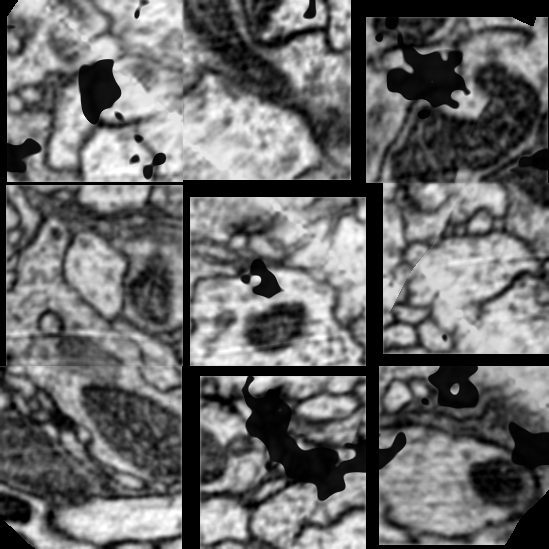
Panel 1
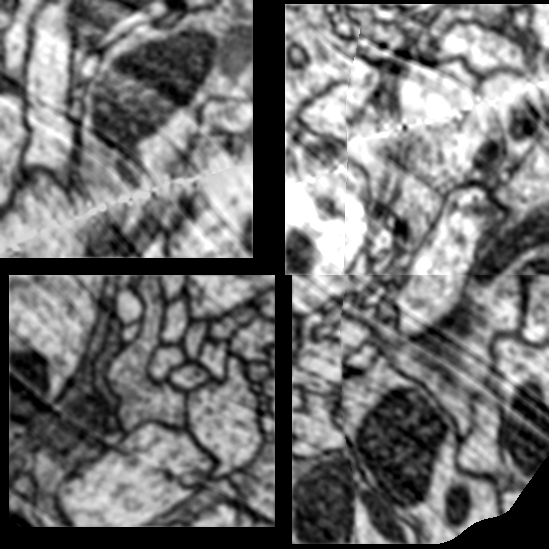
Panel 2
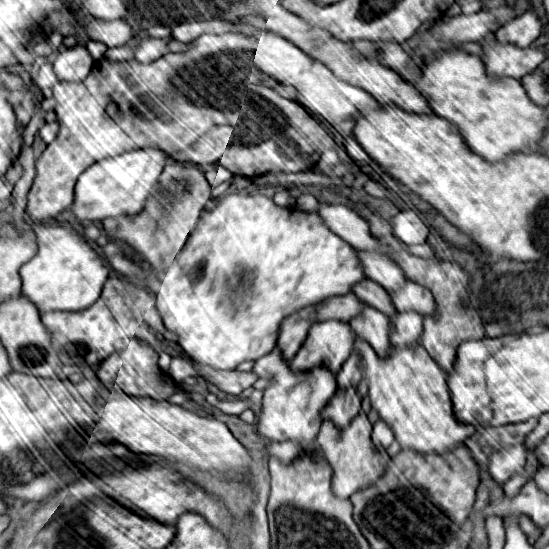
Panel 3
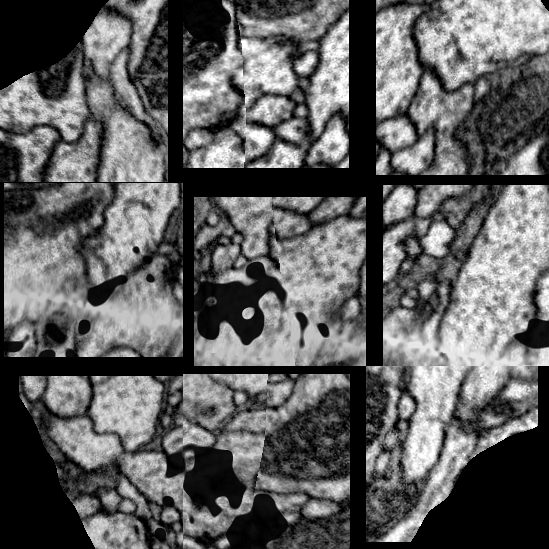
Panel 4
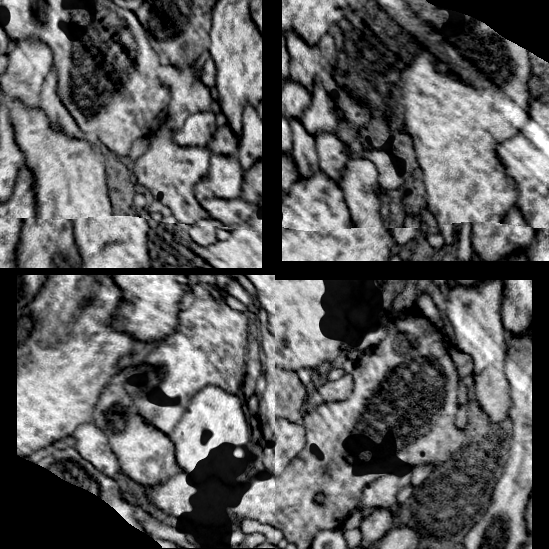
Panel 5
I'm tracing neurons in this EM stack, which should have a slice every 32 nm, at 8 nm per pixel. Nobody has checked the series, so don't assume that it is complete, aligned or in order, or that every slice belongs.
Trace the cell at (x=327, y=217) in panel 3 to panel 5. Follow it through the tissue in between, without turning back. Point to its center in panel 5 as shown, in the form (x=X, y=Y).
(x=360, y=188)

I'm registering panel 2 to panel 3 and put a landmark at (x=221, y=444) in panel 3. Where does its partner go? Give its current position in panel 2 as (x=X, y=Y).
(x=415, y=311)

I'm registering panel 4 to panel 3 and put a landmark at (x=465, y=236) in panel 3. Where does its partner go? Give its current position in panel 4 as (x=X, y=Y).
(x=487, y=216)

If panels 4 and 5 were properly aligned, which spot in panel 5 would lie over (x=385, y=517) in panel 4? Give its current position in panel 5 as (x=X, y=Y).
(x=488, y=466)

